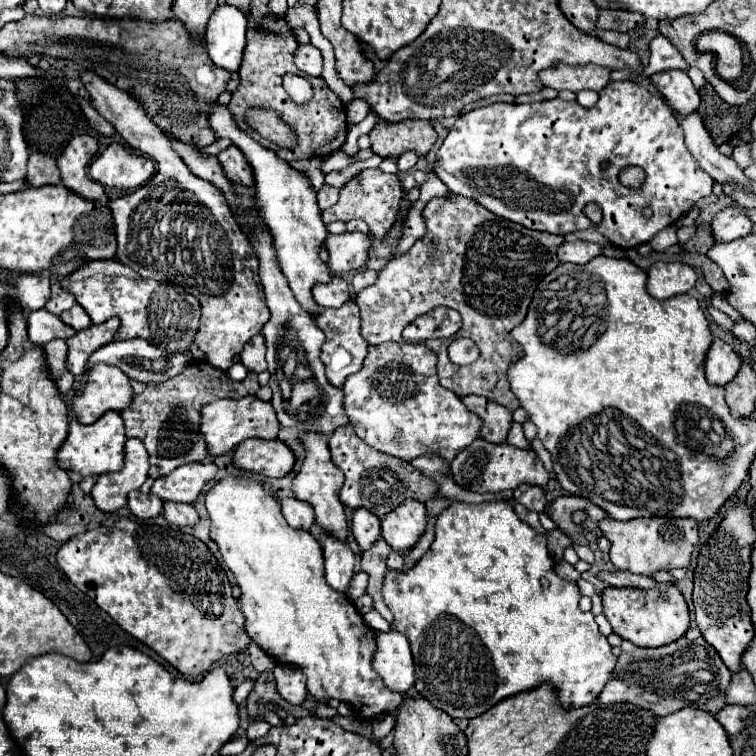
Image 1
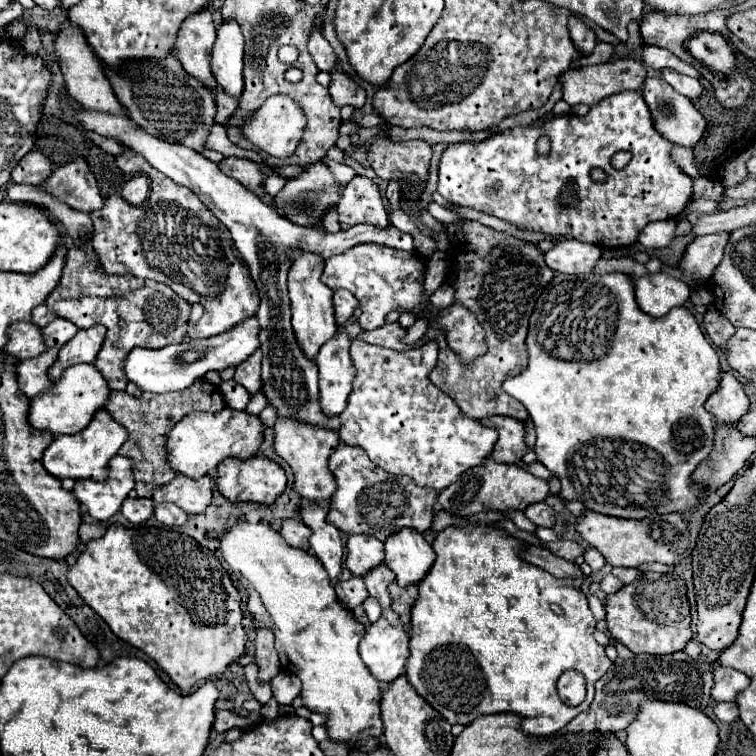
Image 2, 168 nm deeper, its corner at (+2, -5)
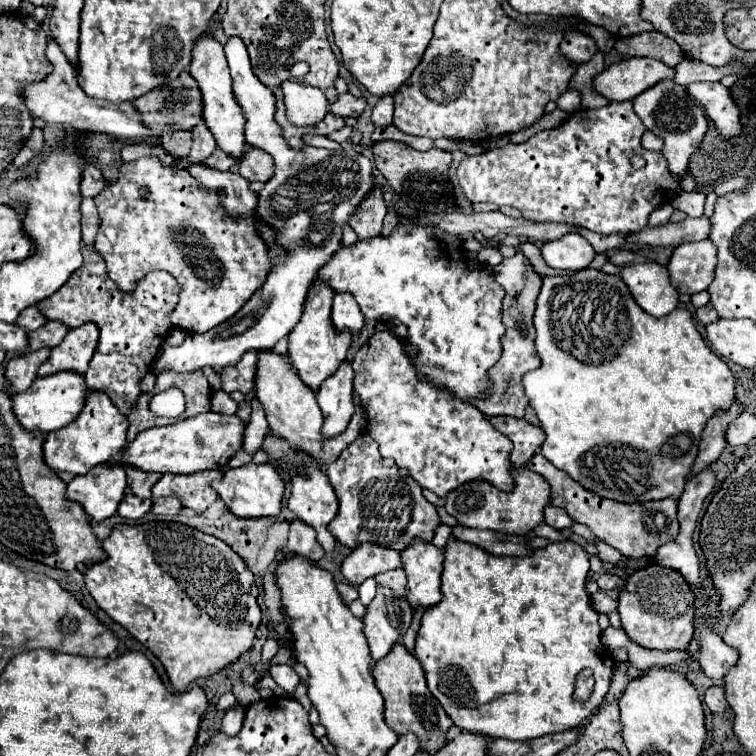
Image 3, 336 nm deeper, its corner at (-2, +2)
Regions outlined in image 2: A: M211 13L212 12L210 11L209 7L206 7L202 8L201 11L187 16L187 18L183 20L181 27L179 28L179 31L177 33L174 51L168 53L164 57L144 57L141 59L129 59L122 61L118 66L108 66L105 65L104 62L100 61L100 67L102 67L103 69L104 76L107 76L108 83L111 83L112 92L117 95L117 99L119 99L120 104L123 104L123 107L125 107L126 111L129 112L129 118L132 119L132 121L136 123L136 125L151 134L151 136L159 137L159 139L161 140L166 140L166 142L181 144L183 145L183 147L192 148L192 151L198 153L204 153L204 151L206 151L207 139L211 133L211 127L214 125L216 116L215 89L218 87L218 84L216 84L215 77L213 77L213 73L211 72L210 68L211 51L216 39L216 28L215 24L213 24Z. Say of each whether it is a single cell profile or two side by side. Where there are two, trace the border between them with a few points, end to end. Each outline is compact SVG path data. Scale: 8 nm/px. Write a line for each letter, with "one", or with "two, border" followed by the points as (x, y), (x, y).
A: two, border (175, 50), (175, 55), (182, 67), (203, 84), (214, 90)

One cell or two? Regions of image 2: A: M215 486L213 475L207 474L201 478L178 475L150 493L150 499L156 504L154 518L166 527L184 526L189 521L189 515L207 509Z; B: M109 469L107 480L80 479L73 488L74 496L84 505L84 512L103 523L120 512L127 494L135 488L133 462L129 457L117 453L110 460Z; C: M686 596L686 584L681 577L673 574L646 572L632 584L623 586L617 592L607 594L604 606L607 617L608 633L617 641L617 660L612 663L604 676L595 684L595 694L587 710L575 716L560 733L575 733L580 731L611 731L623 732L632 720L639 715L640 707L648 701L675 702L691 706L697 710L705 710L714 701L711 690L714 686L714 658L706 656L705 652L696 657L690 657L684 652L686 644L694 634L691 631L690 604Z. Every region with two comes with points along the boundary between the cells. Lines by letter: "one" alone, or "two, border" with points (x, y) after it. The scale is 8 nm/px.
A: two, border (156, 504), (172, 502), (189, 514)
B: one
C: two, border (617, 643), (620, 642), (637, 653), (663, 654), (683, 650)

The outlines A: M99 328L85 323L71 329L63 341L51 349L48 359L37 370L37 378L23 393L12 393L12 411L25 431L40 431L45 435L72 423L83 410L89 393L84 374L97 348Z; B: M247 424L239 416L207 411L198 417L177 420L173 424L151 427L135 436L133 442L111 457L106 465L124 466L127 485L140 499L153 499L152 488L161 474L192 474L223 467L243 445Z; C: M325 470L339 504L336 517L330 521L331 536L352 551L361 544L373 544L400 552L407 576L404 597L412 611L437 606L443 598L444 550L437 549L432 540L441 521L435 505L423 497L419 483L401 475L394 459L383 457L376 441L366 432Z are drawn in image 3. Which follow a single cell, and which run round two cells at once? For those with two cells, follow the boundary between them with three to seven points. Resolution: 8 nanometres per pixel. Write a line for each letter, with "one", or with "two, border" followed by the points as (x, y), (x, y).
A: two, border (83, 374), (73, 371), (60, 371), (37, 376)
B: two, border (124, 466), (130, 465), (140, 470), (153, 471), (160, 474)
C: two, border (431, 542), (416, 539), (400, 552)

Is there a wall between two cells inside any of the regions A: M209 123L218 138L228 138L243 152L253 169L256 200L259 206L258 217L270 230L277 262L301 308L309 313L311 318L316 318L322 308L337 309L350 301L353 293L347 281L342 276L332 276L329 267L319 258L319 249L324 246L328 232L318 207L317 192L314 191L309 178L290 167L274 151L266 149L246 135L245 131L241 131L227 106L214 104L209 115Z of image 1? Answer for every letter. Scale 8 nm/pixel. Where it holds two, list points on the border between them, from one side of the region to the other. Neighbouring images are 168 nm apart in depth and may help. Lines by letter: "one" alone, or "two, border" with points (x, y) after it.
A: two, border (332, 276), (327, 282), (318, 283), (311, 290), (312, 297), (322, 307)

